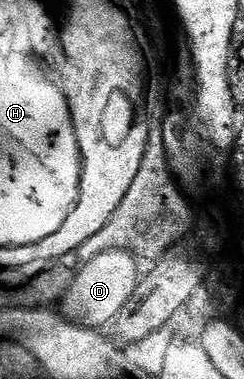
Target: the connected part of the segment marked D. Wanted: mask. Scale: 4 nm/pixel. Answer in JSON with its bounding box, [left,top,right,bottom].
[60,251,136,329]

